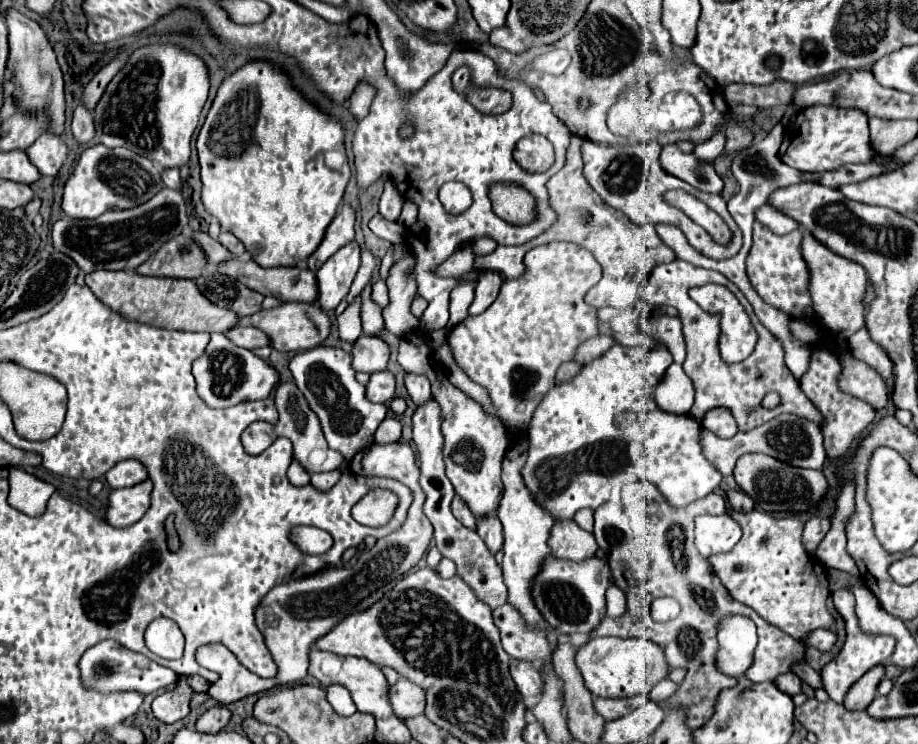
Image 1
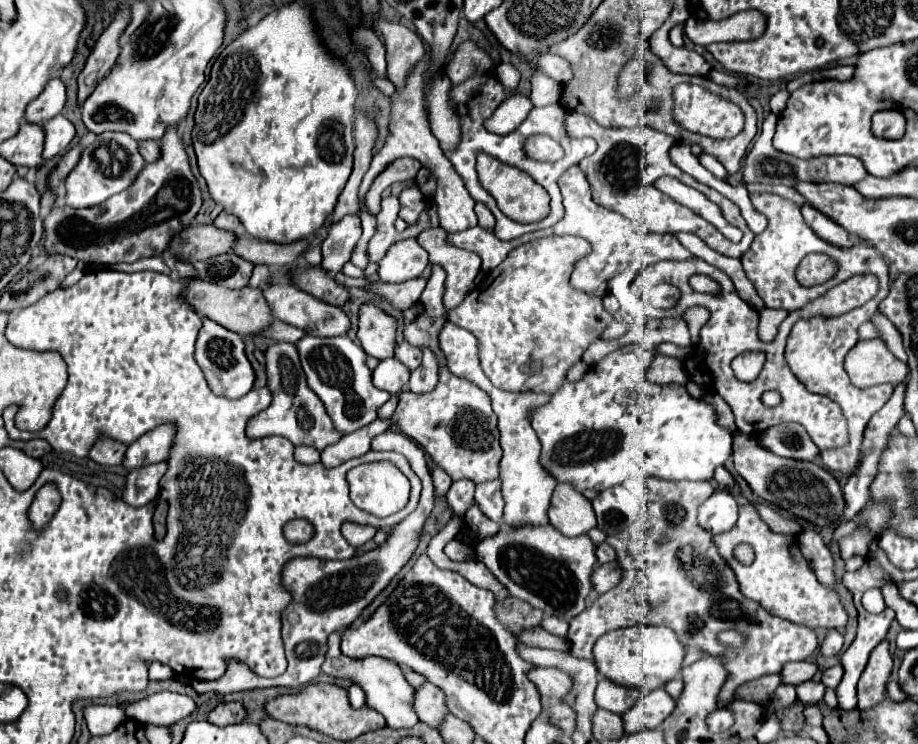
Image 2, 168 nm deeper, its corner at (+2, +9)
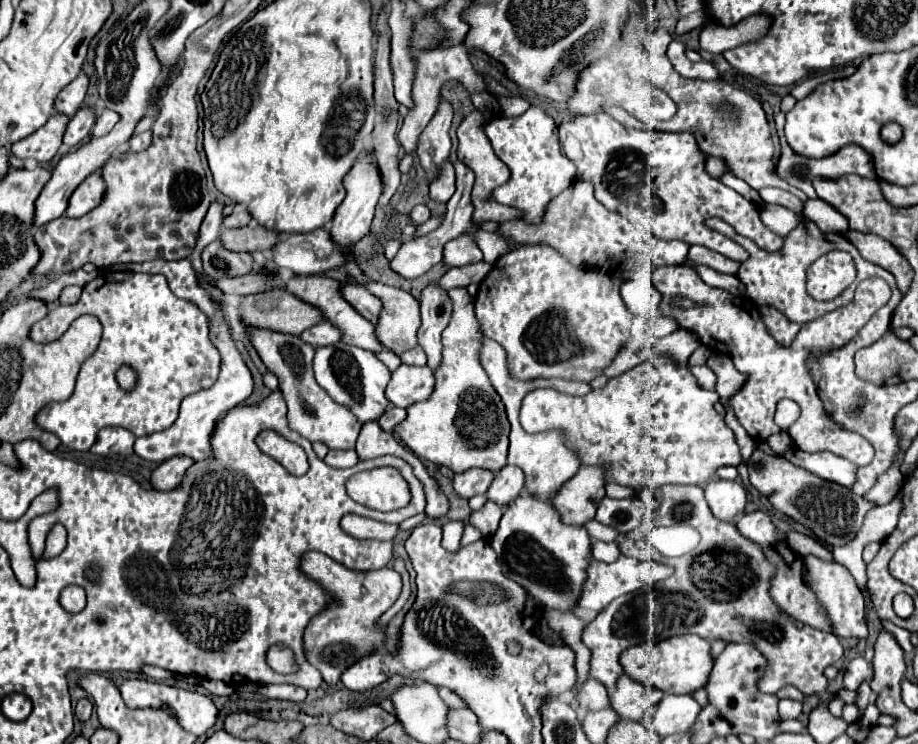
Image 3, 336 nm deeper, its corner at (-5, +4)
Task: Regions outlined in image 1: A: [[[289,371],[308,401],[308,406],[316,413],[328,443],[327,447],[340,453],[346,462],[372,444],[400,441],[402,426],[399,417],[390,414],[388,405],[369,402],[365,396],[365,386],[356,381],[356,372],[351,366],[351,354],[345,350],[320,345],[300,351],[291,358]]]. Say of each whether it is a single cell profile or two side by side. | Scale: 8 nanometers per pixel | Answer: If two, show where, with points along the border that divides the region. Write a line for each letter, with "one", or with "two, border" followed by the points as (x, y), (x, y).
A: two, border (389, 413), (375, 430), (375, 442)

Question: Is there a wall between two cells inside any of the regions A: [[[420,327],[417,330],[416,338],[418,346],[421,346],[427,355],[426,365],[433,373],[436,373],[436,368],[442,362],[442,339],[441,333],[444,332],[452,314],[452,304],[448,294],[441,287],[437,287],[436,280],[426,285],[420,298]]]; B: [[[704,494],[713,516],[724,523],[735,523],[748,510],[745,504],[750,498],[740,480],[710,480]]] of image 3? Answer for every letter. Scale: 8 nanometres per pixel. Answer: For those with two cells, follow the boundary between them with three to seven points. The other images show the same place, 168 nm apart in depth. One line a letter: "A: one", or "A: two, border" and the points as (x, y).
A: one
B: one

